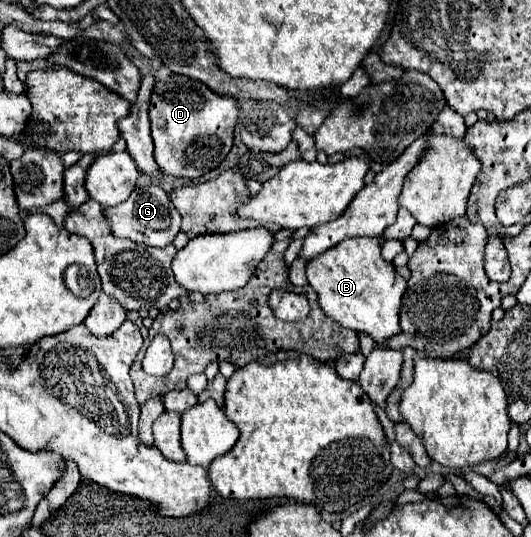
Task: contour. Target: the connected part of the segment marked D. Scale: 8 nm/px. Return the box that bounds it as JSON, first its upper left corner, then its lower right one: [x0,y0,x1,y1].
[150,75,238,179]

